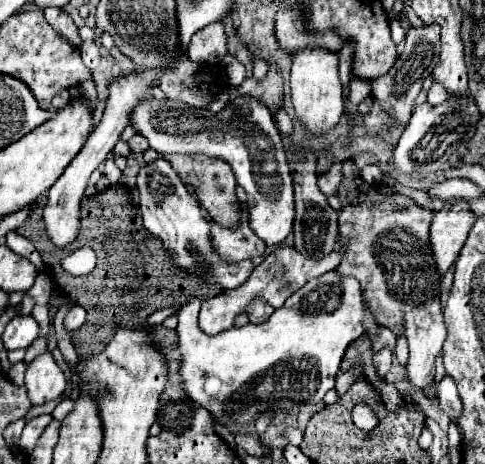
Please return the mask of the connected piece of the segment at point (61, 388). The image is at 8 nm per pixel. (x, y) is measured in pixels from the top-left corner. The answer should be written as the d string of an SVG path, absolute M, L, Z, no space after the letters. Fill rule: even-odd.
M49 352L37 356L25 372L27 396L33 404L57 400L67 390L67 378Z

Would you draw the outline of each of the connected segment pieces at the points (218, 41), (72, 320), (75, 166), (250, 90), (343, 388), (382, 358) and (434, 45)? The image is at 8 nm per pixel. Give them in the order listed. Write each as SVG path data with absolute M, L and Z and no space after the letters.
M213 22L207 28L193 34L187 54L199 64L217 64L227 54L227 40L221 22Z
M81 306L69 308L69 312L67 312L65 320L63 320L65 328L81 328L83 322L85 322L85 308L81 308Z
M159 70L135 72L131 76L121 76L117 82L113 82L109 86L109 100L107 100L107 106L105 106L101 122L89 134L87 144L83 146L83 150L65 168L65 172L59 176L59 180L47 190L47 206L43 210L43 222L45 222L47 236L49 236L49 240L53 242L55 248L65 248L77 238L77 234L79 234L79 220L81 220L81 200L83 200L83 192L87 188L87 180L89 180L91 172L101 162L107 160L107 154L113 150L113 146L119 140L119 134L127 126L127 114L131 112L131 106L135 106L135 102L141 102L143 96L147 96L147 92L151 88L155 88L155 80L159 78L159 74L161 74Z
M269 64L267 76L263 80L247 78L241 86L235 88L235 92L237 96L251 96L255 100L259 98L259 102L265 104L275 118L283 108L283 74L275 64Z
M349 370L349 372L339 372L339 378L337 378L337 394L343 396L349 388L351 388L351 382L355 382L355 378L363 378L363 372L361 370Z
M383 348L377 354L373 354L373 364L375 364L375 368L377 368L377 372L379 372L381 378L389 372L391 360L393 360L393 352L389 348Z
M431 24L431 26L421 26L421 28L411 28L407 30L407 38L405 38L405 50L401 52L401 56L395 60L393 68L375 78L371 82L373 88L373 98L387 110L391 112L399 124L407 124L411 118L411 110L415 106L415 98L423 88L423 76L429 76L433 72L433 68L439 62L439 26Z

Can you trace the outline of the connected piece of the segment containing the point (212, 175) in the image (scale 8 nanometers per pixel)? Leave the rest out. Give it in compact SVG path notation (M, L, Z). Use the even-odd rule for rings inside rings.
M145 150L143 152L143 160L149 164L149 162L155 162L157 158L165 158L171 168L177 172L177 176L185 182L185 186L193 188L193 192L197 194L201 206L207 210L209 218L215 218L217 224L221 226L237 226L235 222L239 222L239 198L235 194L235 176L233 176L233 170L231 166L221 160L221 158L213 158L213 156L203 156L203 154L193 154L193 156L187 156L187 154L159 154L155 150Z

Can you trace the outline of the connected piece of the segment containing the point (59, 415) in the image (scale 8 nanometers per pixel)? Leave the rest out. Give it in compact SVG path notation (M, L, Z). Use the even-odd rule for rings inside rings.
M63 398L57 406L55 406L55 410L51 412L51 416L53 416L53 420L63 420L69 412L71 412L71 408L73 408L73 404L75 404L75 400L71 400L71 398Z

